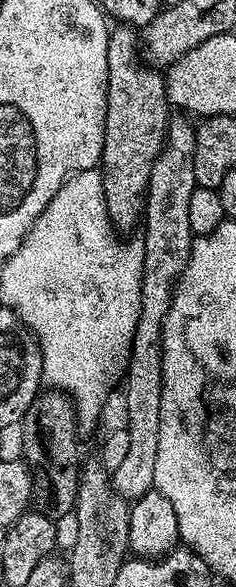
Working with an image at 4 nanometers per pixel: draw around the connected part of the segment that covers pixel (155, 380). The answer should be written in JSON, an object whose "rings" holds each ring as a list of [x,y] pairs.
{"rings":[[[177,119],[170,120],[169,129],[165,132],[165,145],[161,149],[161,154],[155,159],[155,163],[151,167],[151,179],[149,180],[149,190],[145,193],[145,207],[143,210],[143,229],[145,225],[145,234],[143,240],[145,242],[145,267],[141,271],[141,310],[139,311],[139,319],[137,320],[137,327],[135,335],[133,336],[133,350],[129,356],[129,368],[125,371],[123,378],[123,389],[125,385],[125,417],[127,428],[131,435],[131,444],[127,450],[127,459],[123,459],[120,467],[115,467],[111,471],[111,480],[113,482],[113,489],[116,490],[120,497],[126,499],[136,499],[142,497],[143,494],[150,492],[154,488],[153,480],[155,479],[155,463],[159,459],[159,411],[161,410],[161,392],[163,391],[163,359],[161,358],[161,332],[165,326],[167,319],[167,311],[173,302],[173,291],[177,287],[177,280],[181,277],[181,272],[187,267],[189,256],[193,254],[193,242],[195,234],[191,227],[191,191],[199,188],[197,180],[195,179],[195,139],[197,138],[196,128],[191,124],[188,125],[185,121],[177,121]]]}

